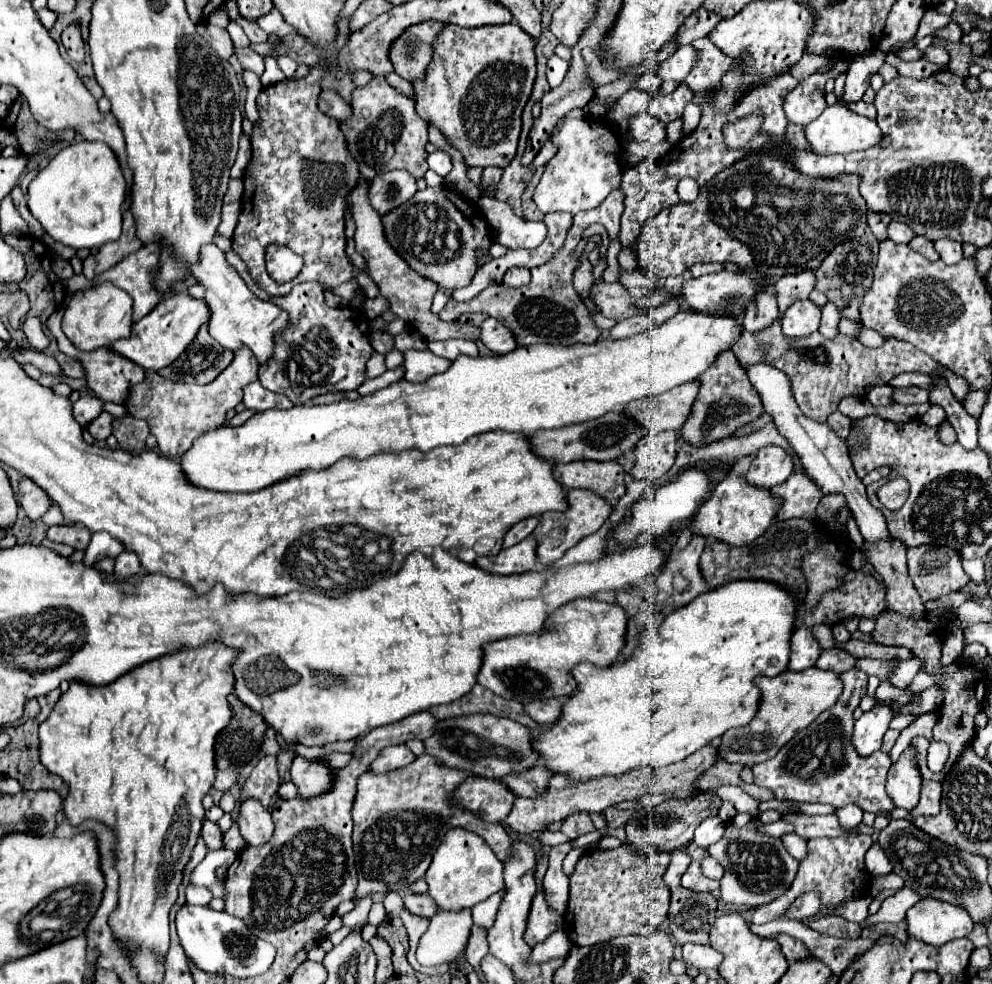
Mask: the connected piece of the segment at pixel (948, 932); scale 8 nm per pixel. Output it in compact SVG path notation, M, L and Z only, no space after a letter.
M932 897L918 901L906 911L908 937L928 945L940 947L948 941L966 937L972 929L974 923L968 911Z

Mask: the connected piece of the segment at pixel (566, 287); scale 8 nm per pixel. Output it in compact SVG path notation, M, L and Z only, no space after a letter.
M620 189L612 191L608 199L592 209L592 211L580 211L574 215L574 225L568 233L568 239L564 243L564 251L560 251L554 259L548 263L530 269L532 281L524 287L508 287L504 283L490 285L484 289L476 299L468 303L458 303L454 299L448 301L446 309L440 313L442 321L456 321L462 313L476 313L484 311L490 317L498 319L502 325L512 329L518 345L534 345L534 343L550 343L550 345L576 345L576 343L596 343L600 337L600 329L590 317L590 311L586 309L584 301L574 289L574 271L580 267L580 259L574 257L574 249L582 239L582 233L592 223L600 223L608 231L608 241L618 237L620 231L620 215L624 211L624 195Z

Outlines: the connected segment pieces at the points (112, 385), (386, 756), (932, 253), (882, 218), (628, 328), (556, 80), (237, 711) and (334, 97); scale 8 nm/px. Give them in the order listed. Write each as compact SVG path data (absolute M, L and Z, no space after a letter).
M58 309L56 313L50 315L50 319L48 319L48 323L46 323L48 329L50 329L50 333L56 337L60 351L62 351L64 355L68 355L68 357L74 357L74 359L82 361L82 365L84 365L84 369L86 369L88 387L96 393L96 397L100 397L102 401L110 401L110 403L120 403L120 405L124 405L124 399L128 399L128 387L132 387L132 385L144 381L146 371L144 371L142 367L138 367L136 363L132 363L132 361L128 361L128 359L124 359L124 357L120 357L120 355L116 355L116 353L104 349L104 347L100 347L100 349L96 349L96 351L86 351L86 353L80 351L80 349L76 349L76 347L70 343L70 339L64 335L62 327L60 327L62 315L64 315L64 311Z
M396 745L396 747L386 747L380 751L380 755L370 763L370 773L388 773L392 769L400 769L408 763L414 761L412 751L406 745Z
M914 237L910 241L910 247L912 247L912 251L916 251L916 253L920 253L920 255L932 259L932 261L940 259L938 253L936 253L936 249L934 249L934 245L932 245L932 241L928 241L926 237Z
M870 213L868 215L868 225L870 225L870 229L872 229L872 233L876 235L878 241L882 241L882 239L888 237L886 235L886 229L888 229L888 223L890 221L892 219L888 215L880 215L880 213Z
M637 315L630 317L630 319L624 319L620 323L616 323L612 329L610 329L610 337L608 339L624 339L624 337L632 337L640 331L644 331L651 325L650 319L647 315Z
M556 55L550 57L550 61L548 61L548 71L546 71L550 87L558 87L558 85L564 81L566 73L568 73L568 63L562 61L562 59L556 57Z
M234 693L228 695L228 703L234 711L228 727L216 737L216 767L228 769L234 763L250 763L264 741L266 723L250 711L244 703L236 699Z
M322 91L320 93L320 99L318 99L318 107L324 115L328 117L334 117L334 119L346 119L352 111L348 107L348 103L334 91Z

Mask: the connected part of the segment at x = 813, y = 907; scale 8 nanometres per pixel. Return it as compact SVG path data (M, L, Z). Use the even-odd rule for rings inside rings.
M808 891L804 895L798 895L798 899L794 899L794 903L790 905L790 909L784 913L784 917L796 919L796 921L810 919L810 917L814 917L820 911L820 907L822 907L820 893Z

